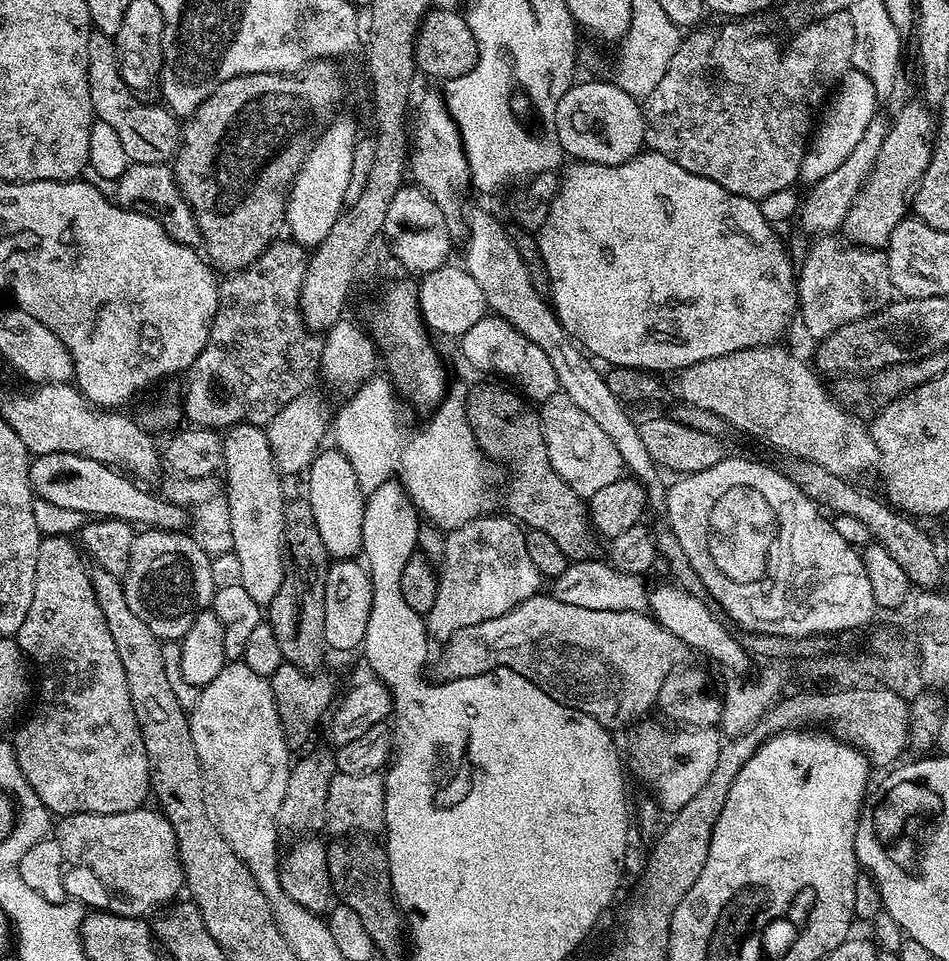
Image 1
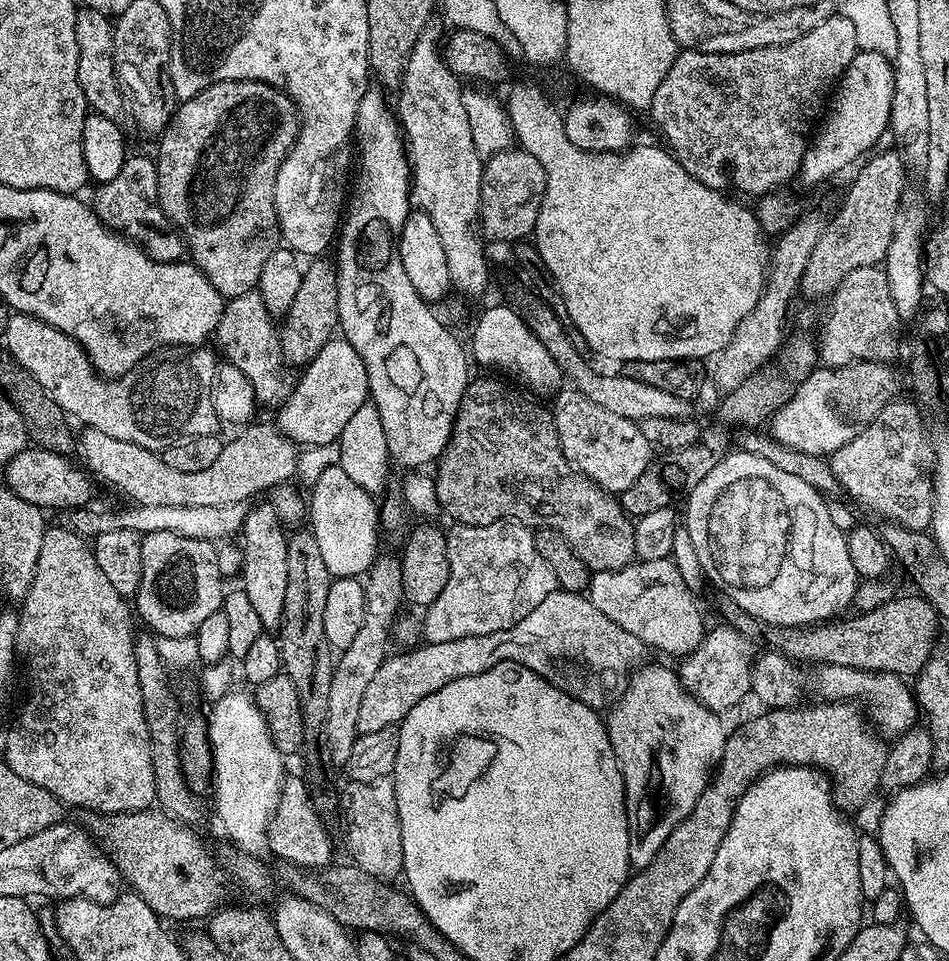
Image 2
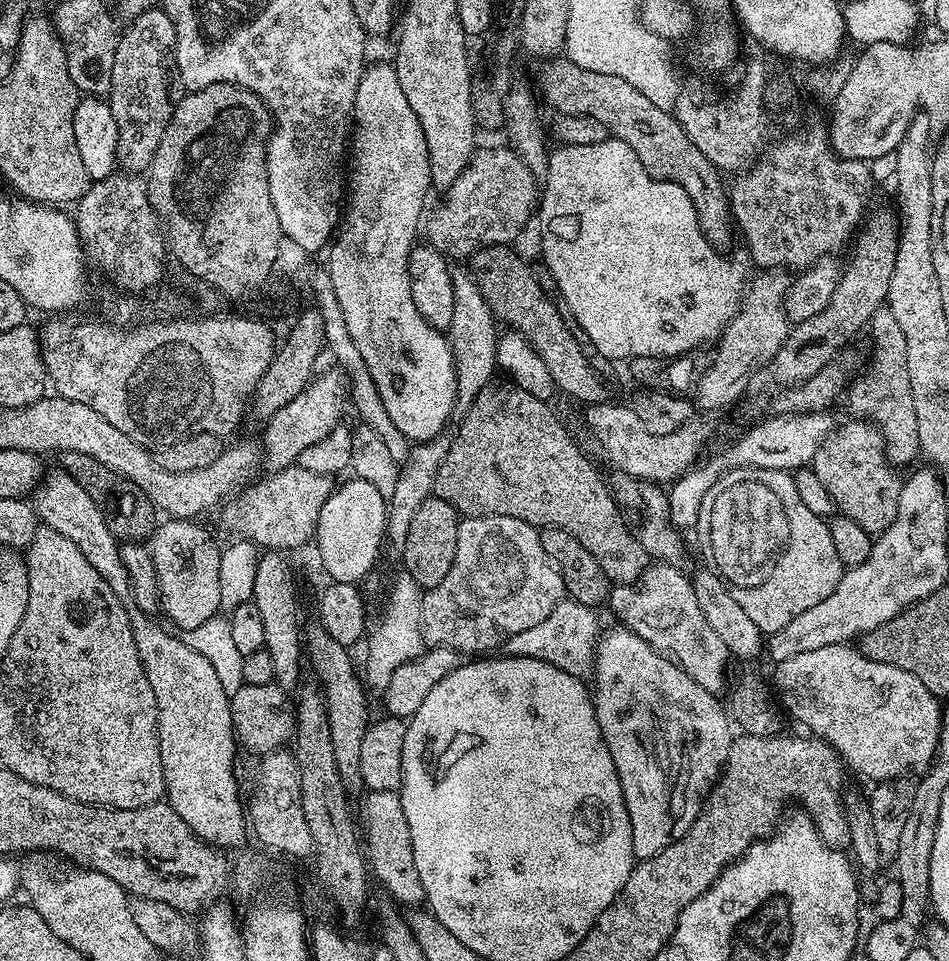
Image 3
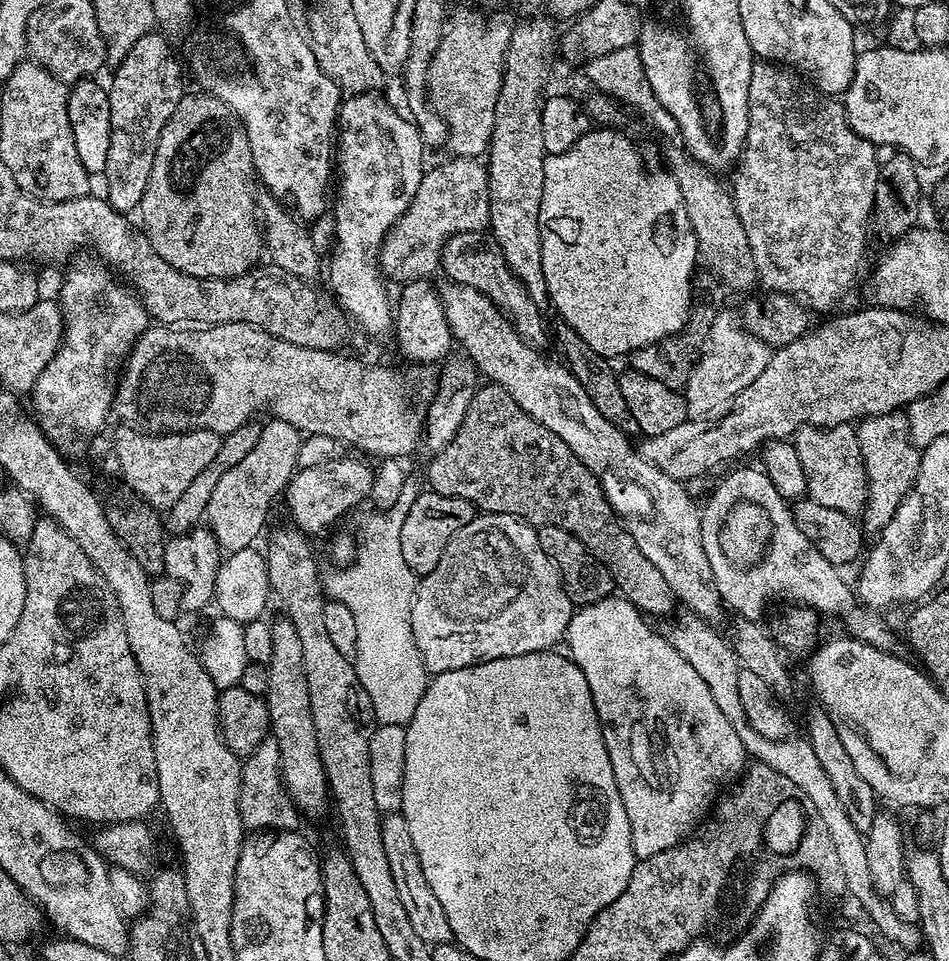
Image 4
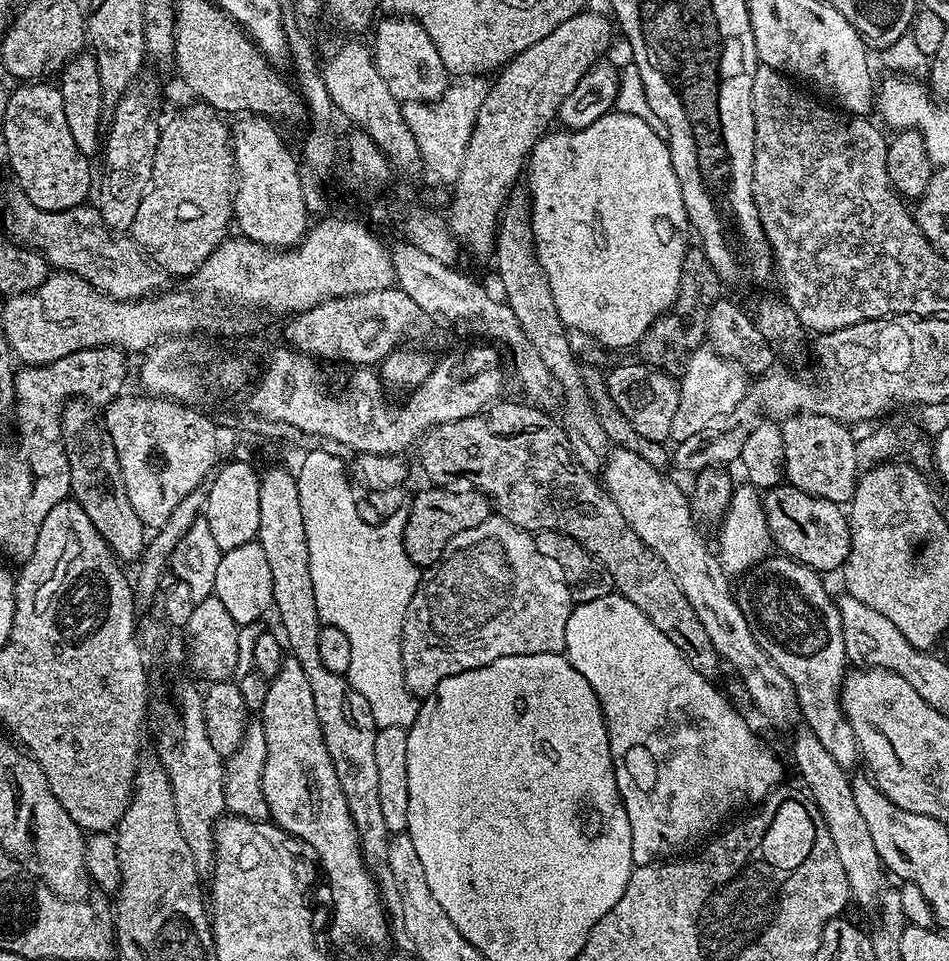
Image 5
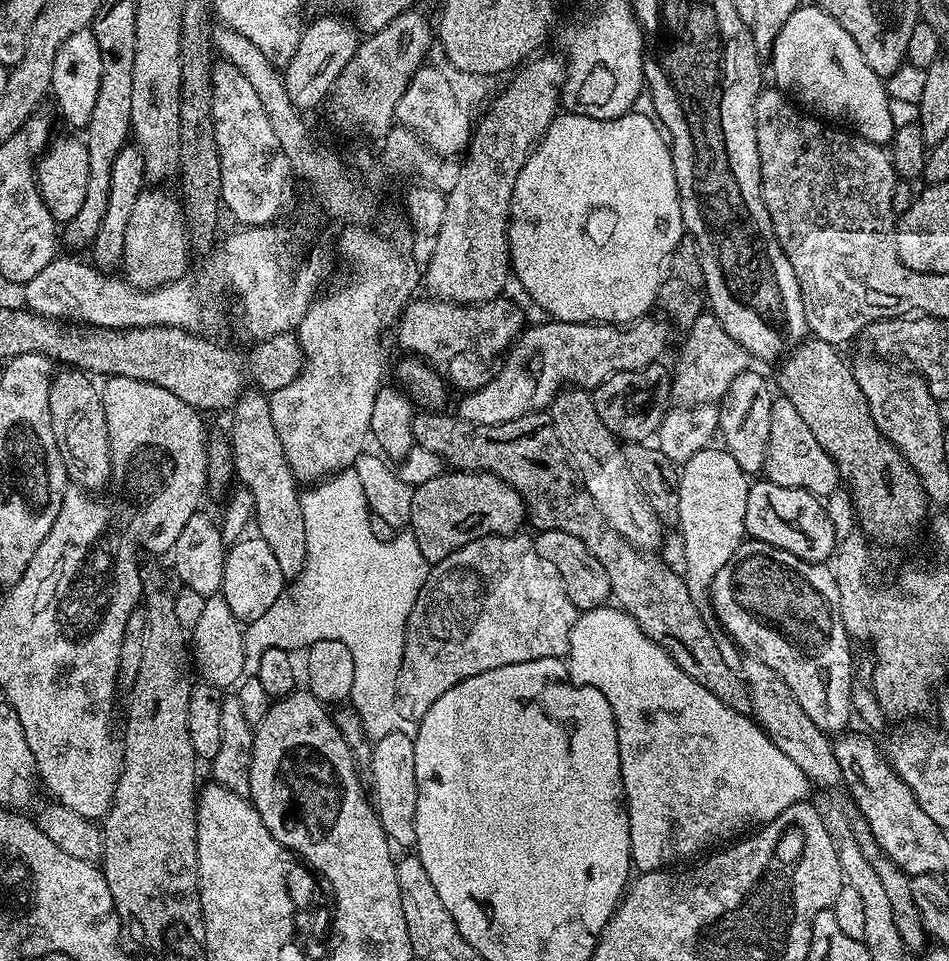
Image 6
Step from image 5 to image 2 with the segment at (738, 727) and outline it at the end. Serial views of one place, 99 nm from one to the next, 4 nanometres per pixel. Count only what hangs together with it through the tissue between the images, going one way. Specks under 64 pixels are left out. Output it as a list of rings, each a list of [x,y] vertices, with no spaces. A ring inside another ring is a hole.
[[[645,663],[628,677],[628,685],[616,697],[606,712],[606,727],[610,746],[616,755],[624,779],[624,808],[628,812],[630,838],[629,865],[639,870],[650,866],[654,854],[670,838],[670,834],[694,810],[694,802],[706,790],[712,773],[722,758],[729,733],[719,715],[698,702],[682,686],[679,675],[660,664]]]

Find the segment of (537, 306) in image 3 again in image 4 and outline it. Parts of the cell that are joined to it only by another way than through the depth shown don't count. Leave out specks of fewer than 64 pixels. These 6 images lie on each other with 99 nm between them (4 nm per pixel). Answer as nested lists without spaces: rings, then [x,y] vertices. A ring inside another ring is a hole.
[[[466,231],[463,234],[456,234],[444,245],[441,252],[441,271],[450,278],[455,285],[470,287],[484,293],[492,300],[508,319],[510,319],[517,332],[527,343],[537,348],[544,348],[550,334],[546,332],[546,322],[541,314],[541,307],[533,302],[533,299],[526,294],[525,287],[509,268],[509,264],[502,254],[491,233],[480,231]]]

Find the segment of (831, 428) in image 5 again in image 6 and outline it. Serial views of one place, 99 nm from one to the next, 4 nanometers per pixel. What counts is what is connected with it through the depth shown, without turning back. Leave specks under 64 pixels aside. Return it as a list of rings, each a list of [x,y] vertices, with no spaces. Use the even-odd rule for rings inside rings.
[[[783,398],[773,399],[770,406],[770,442],[763,475],[778,486],[801,488],[821,498],[835,492],[842,480],[828,451],[818,442],[818,438],[814,438],[806,422],[802,422],[798,410],[794,410],[794,402]]]

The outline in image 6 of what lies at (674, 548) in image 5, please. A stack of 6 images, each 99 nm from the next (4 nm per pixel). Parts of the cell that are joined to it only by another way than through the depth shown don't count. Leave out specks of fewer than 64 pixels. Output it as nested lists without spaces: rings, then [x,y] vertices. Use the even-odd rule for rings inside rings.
[[[755,658],[745,659],[742,675],[745,684],[748,685],[748,698],[750,710],[757,724],[763,728],[765,734],[790,758],[790,762],[797,764],[806,774],[809,782],[816,783],[822,788],[840,788],[843,785],[842,766],[838,766],[838,758],[832,749],[833,741],[829,733],[818,730],[814,722],[802,706],[798,706],[798,698],[786,686],[786,682],[770,666],[766,666],[761,660]]]

